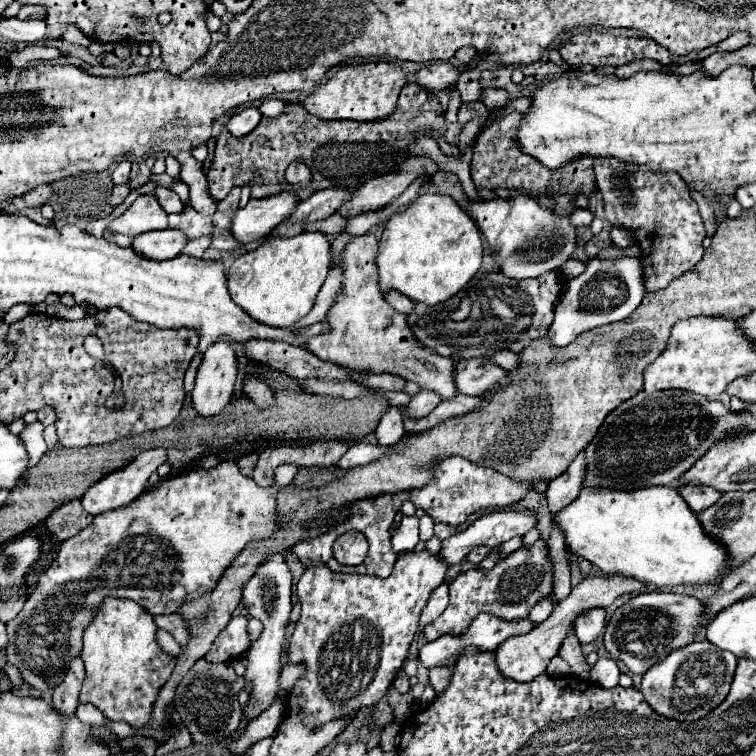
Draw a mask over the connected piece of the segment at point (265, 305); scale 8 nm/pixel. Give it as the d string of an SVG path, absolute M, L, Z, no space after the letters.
M303 232L285 240L271 240L261 244L257 250L241 254L229 268L229 294L235 304L239 304L251 318L279 328L289 328L313 308L315 298L323 286L331 262L331 242L321 232Z

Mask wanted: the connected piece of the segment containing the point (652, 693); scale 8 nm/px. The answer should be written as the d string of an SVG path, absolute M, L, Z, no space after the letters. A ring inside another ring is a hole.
M707 640L693 642L677 652L671 652L661 664L655 664L655 668L649 668L649 672L643 674L641 694L645 696L647 704L661 716L679 722L695 722L725 700L735 666L737 658L731 652L719 650Z

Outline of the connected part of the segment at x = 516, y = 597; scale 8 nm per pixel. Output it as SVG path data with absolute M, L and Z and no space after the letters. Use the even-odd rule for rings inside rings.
M537 540L529 548L523 546L511 552L509 556L501 558L491 570L465 570L449 582L449 606L439 616L439 620L431 622L423 630L423 636L427 640L435 640L441 634L459 634L479 612L491 612L503 620L527 618L531 608L541 598L547 598L551 594L553 580L555 564L549 556L549 546L545 544L545 540Z

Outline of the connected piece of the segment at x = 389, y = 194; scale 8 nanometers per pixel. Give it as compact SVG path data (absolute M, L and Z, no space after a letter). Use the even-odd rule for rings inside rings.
M417 156L417 158L409 158L401 164L401 168L393 174L381 176L381 178L373 178L369 182L365 182L363 186L359 186L357 190L353 190L351 198L347 202L343 202L335 214L343 216L343 218L355 218L367 212L375 212L383 206L387 206L389 202L393 202L395 198L401 196L401 192L419 176L425 172L435 172L437 164L433 160L429 160L427 156Z

